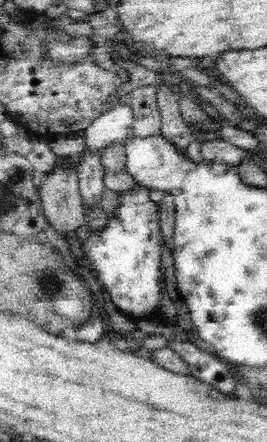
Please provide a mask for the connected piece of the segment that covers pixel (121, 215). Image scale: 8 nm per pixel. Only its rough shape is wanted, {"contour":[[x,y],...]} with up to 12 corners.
{"contour":[[148,191],[83,244],[118,311],[155,319],[165,244]]}

